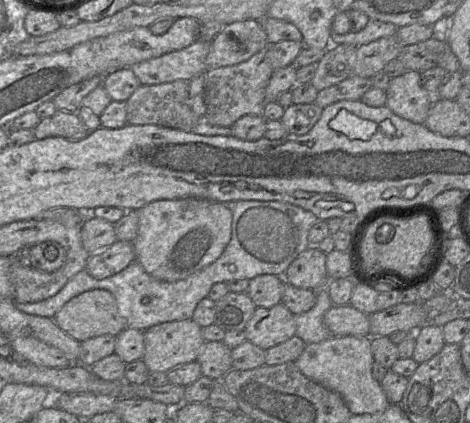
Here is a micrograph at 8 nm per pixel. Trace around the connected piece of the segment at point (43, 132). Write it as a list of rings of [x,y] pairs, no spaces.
[[[59,111],[41,119],[33,129],[35,139],[62,137],[68,140],[85,139],[92,131],[78,117],[77,112]]]

